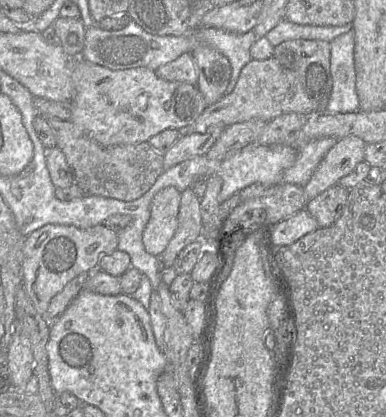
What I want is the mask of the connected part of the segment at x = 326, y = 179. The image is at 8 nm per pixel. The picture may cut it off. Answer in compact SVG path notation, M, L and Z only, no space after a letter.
M347 136L337 140L328 151L303 187L307 202L338 184L339 180L350 174L358 163L364 161L366 143L357 136Z

